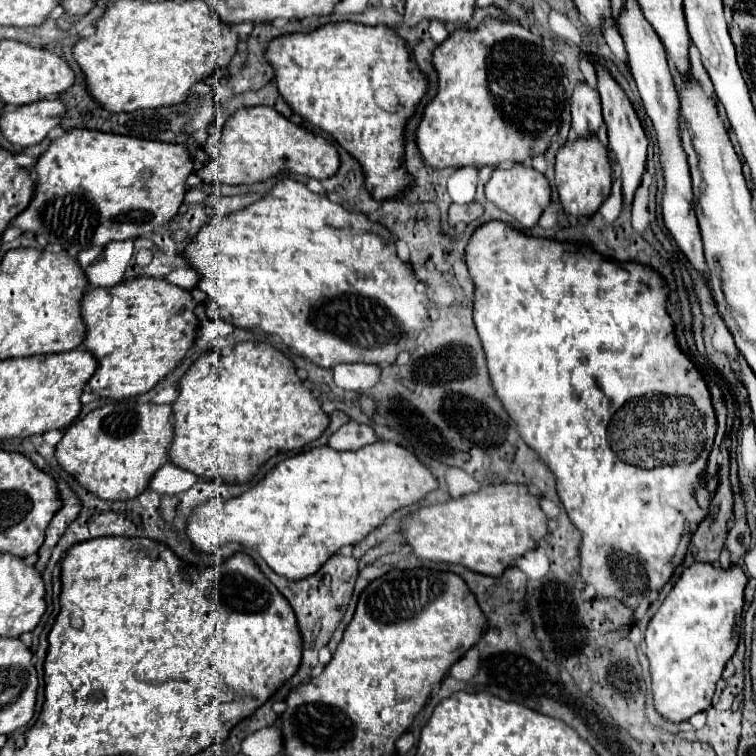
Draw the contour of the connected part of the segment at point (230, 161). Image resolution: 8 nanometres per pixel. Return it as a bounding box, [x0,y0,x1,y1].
[197,107,339,185]

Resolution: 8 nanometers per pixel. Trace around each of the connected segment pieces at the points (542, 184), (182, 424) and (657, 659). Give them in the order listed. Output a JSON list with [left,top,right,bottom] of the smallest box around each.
[[485,165,551,227],[169,343,329,483],[645,561,747,721]]

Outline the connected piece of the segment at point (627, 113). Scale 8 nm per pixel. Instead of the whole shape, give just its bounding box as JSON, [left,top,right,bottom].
[595,63,647,205]

